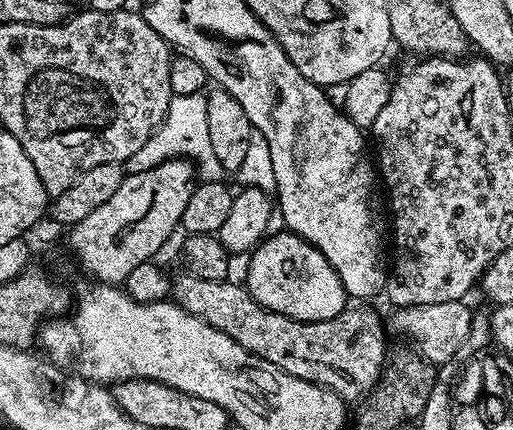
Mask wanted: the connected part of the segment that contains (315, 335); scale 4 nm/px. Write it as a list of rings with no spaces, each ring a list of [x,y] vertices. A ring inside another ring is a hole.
[[[188,273],[180,274],[174,274],[171,279],[172,302],[182,307],[187,313],[207,321],[207,325],[219,329],[219,333],[227,333],[231,341],[243,345],[243,349],[247,349],[255,357],[263,357],[263,361],[271,361],[271,365],[275,365],[283,373],[291,373],[303,381],[312,383],[328,381],[327,385],[331,390],[342,397],[350,397],[349,395],[360,396],[362,393],[372,391],[373,386],[381,377],[381,372],[385,369],[387,362],[385,327],[369,305],[353,305],[330,319],[303,323],[300,319],[292,319],[283,313],[275,313],[261,306],[261,303],[255,301],[255,297],[249,292],[248,286],[229,284],[226,279],[203,281],[203,277],[195,277]]]

